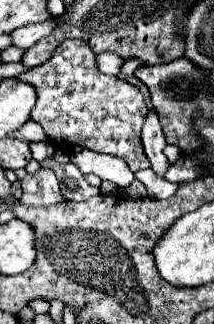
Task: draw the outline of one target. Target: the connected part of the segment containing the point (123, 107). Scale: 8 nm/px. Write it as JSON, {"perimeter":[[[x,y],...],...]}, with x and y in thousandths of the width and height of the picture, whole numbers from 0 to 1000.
{"perimeter":[[[364,120],[290,127],[271,139],[271,151],[252,157],[252,170],[234,176],[234,188],[215,188],[206,201],[150,207],[121,225],[75,231],[75,244],[121,250],[131,262],[159,262],[168,293],[178,293],[168,324],[159,324],[159,373],[196,386],[224,429],[299,472],[346,478],[383,460],[514,472],[514,478],[579,491],[626,534],[701,515],[701,497],[692,497],[692,485],[664,460],[664,435],[654,435],[654,398],[664,398],[664,380],[692,349],[673,293],[626,262],[607,262],[551,238],[505,238],[505,231],[467,225],[458,201],[449,201],[449,176],[393,127],[364,127]]]}

